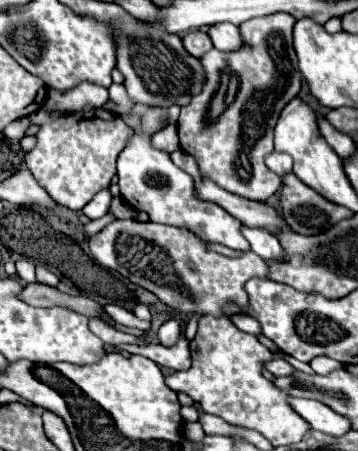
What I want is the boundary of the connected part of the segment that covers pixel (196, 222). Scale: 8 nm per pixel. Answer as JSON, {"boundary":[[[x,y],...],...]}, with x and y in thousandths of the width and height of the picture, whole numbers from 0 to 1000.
{"boundary":[[[411,242],[399,246],[399,273],[377,286],[372,308],[338,335],[327,353],[327,384],[332,384],[332,415],[338,437],[388,468],[405,468],[422,490],[517,503],[522,512],[556,521],[578,539],[617,539],[656,557],[696,557],[696,539],[673,517],[673,494],[640,477],[628,463],[595,455],[595,446],[561,446],[539,419],[539,392],[506,379],[472,348],[472,339],[427,330],[416,308],[433,290],[450,286],[450,273],[472,273],[466,251],[450,242]]]}

